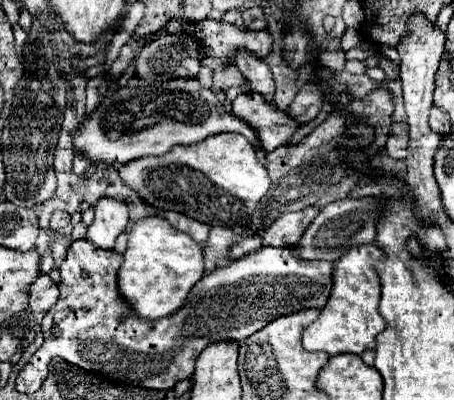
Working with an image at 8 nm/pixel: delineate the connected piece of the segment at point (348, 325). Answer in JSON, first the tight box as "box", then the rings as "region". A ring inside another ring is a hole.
{"box":[303,245,383,355],"region":[[[353,245],[341,259],[333,265],[333,287],[329,301],[321,309],[317,321],[313,321],[303,333],[303,347],[307,351],[325,351],[327,355],[339,353],[363,353],[365,349],[375,349],[375,337],[383,331],[383,317],[379,315],[379,295],[381,283],[375,273],[377,261],[383,253],[377,245]]]}

